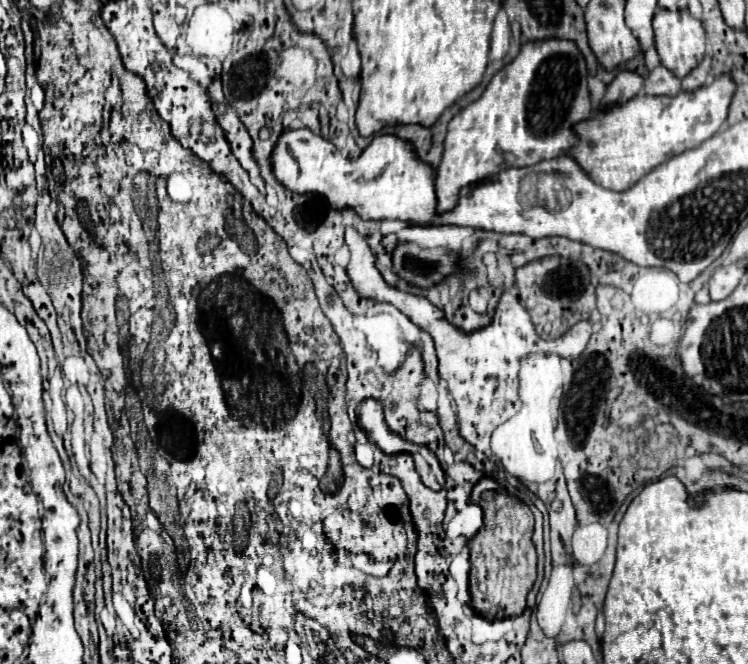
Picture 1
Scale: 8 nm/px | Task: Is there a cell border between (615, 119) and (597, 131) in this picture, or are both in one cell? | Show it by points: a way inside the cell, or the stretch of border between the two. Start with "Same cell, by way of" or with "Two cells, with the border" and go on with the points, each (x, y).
Same cell, by way of (606, 124)

